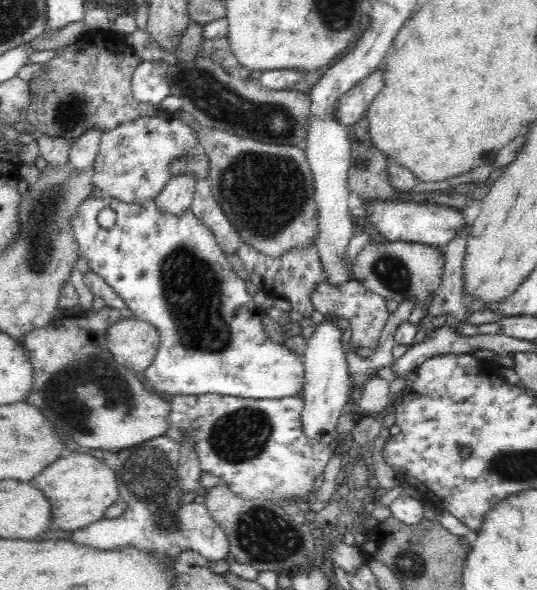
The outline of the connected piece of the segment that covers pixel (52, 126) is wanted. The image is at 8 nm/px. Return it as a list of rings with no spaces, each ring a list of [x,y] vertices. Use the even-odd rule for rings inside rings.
[[[115,31],[87,32],[78,43],[55,50],[51,61],[43,65],[43,72],[28,81],[30,86],[30,104],[25,110],[24,122],[40,130],[45,137],[65,137],[71,146],[82,134],[91,129],[104,132],[113,130],[123,123],[133,122],[141,117],[162,115],[159,106],[139,103],[133,97],[133,74],[143,62],[136,52],[130,50],[123,35]]]

